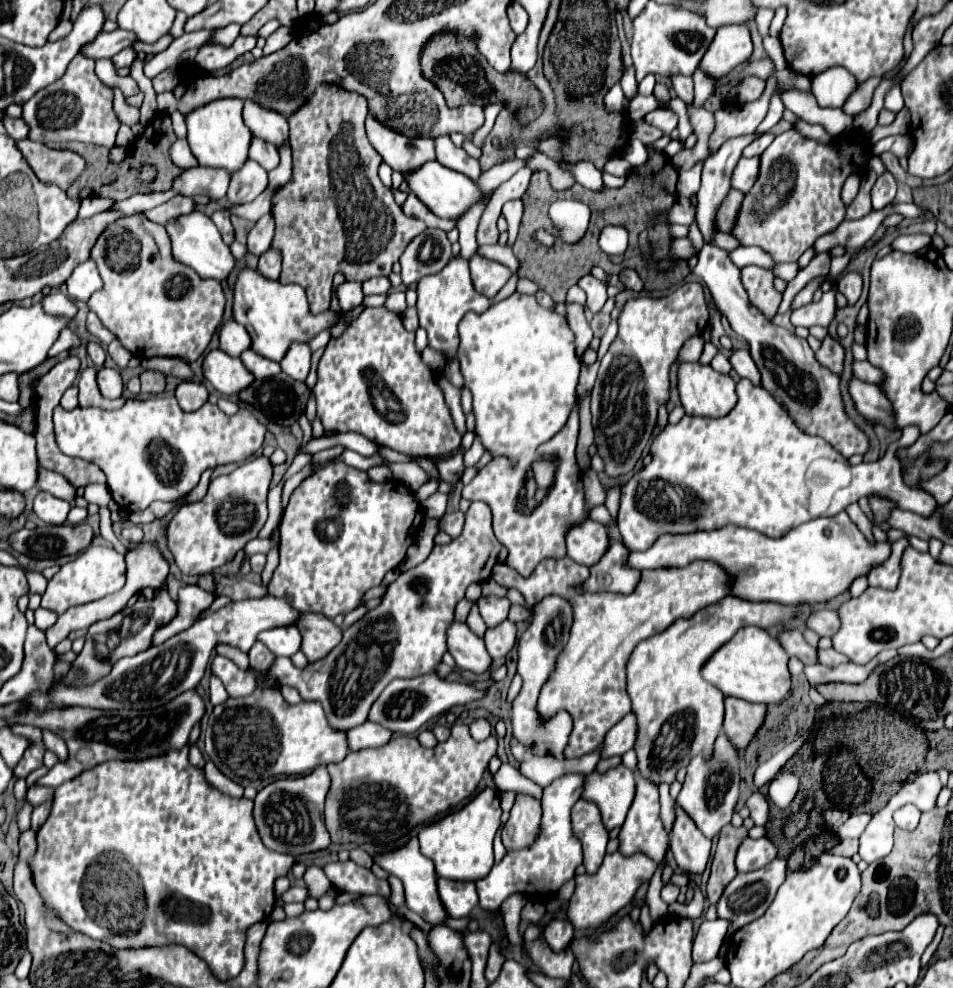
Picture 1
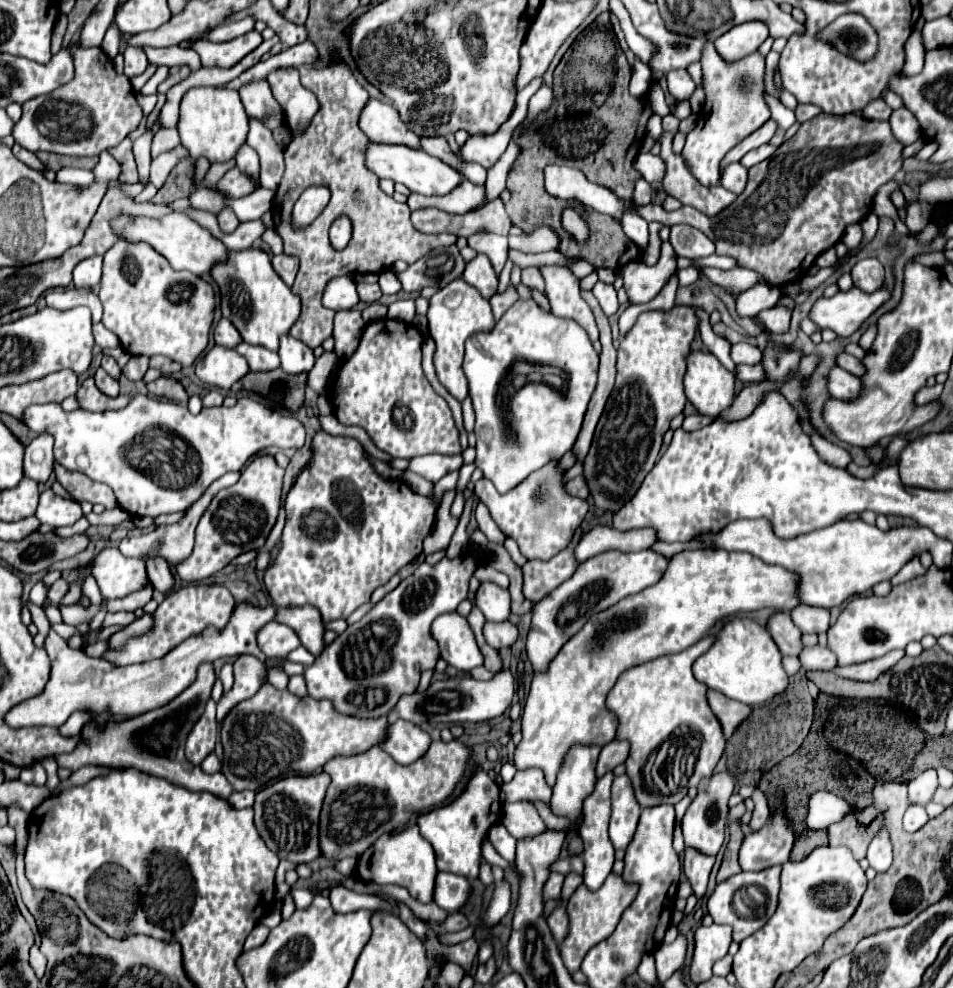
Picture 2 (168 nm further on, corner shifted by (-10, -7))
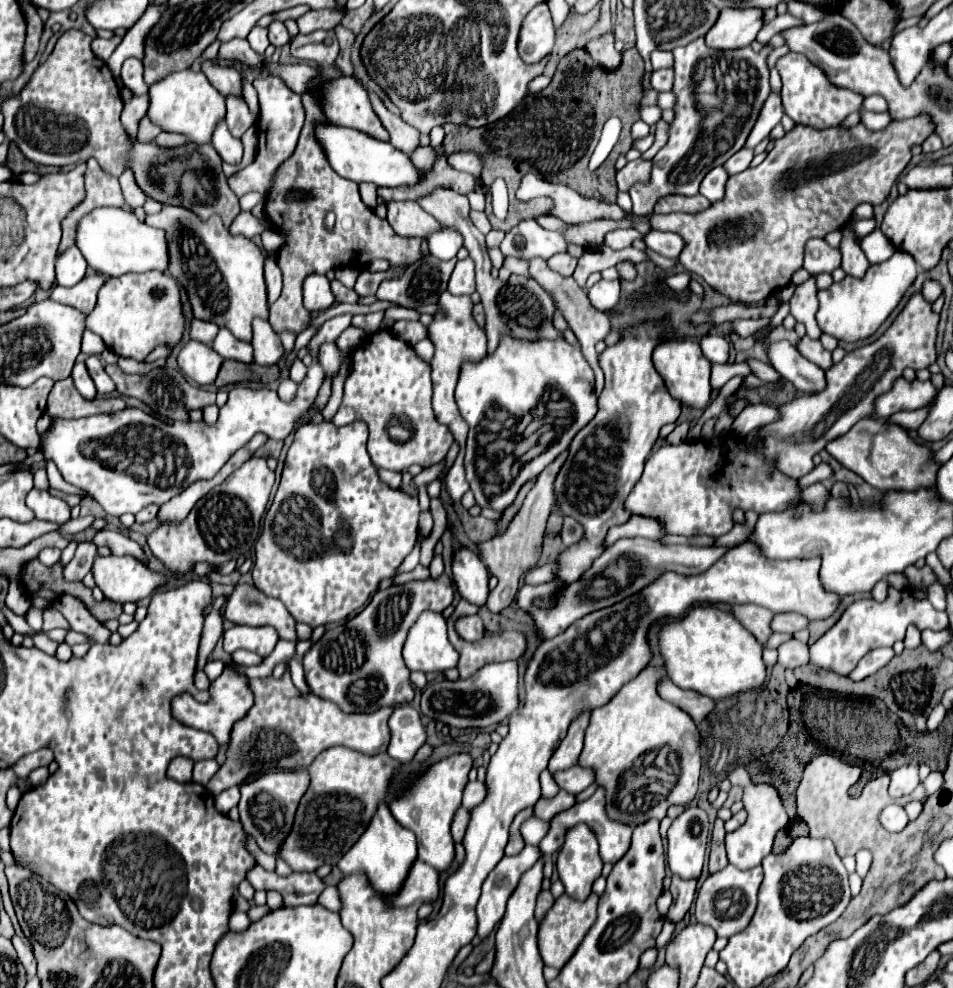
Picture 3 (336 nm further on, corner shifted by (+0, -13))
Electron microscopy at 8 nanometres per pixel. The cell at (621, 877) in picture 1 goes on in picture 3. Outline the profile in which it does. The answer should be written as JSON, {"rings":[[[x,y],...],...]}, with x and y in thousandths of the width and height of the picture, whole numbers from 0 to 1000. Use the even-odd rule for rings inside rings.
{"rings":[[[623,903],[613,913],[600,911],[594,905],[583,909],[581,917],[571,925],[571,931],[567,931],[567,939],[565,939],[565,962],[573,978],[588,982],[598,972],[600,964],[604,964],[613,945],[621,939],[625,931],[625,915],[627,915],[627,907]]]}

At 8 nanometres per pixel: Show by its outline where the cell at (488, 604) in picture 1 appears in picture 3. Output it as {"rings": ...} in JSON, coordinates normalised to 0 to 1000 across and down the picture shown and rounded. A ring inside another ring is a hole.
{"rings":[[[489,553],[474,559],[474,585],[485,605],[499,613],[508,613],[512,605],[512,579],[504,565]]]}

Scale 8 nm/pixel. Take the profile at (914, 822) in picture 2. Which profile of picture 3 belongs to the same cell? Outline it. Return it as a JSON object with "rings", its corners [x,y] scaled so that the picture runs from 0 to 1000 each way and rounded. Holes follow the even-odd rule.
{"rings":[[[934,814],[923,822],[923,832],[932,842],[944,842],[953,834],[953,826],[946,816]]]}

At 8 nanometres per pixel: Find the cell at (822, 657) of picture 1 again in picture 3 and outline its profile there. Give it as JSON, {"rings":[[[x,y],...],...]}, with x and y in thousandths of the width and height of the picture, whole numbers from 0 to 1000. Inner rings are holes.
{"rings":[[[825,648],[823,652],[816,654],[816,672],[821,672],[823,676],[837,676],[842,672],[848,672],[850,664],[848,664],[848,652],[837,650],[837,648]]]}

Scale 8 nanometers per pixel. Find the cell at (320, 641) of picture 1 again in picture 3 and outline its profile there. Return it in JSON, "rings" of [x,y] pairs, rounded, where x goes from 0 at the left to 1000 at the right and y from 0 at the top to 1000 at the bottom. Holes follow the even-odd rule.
{"rings":[[[248,591],[239,603],[235,626],[243,632],[285,634],[294,646],[311,650],[311,628],[290,605],[277,603],[267,591]]]}

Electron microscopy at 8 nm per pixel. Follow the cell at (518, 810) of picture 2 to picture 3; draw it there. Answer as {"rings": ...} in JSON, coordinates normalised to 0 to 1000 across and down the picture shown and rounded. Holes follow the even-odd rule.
{"rings":[[[558,828],[558,830],[550,830],[546,836],[546,842],[552,850],[552,854],[567,854],[567,850],[573,846],[577,838],[577,832],[571,832],[567,828]]]}

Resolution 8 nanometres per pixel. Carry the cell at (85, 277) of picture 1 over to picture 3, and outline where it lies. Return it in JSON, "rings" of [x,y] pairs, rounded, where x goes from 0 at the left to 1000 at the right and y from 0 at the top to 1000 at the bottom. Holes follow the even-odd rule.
{"rings":[[[76,249],[59,259],[59,287],[61,289],[78,289],[90,279],[90,263],[86,255]]]}

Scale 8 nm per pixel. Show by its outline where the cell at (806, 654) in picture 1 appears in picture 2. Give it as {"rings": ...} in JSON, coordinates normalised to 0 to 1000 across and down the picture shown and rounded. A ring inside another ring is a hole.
{"rings":[[[827,619],[812,621],[806,628],[806,640],[810,642],[810,648],[814,648],[814,654],[823,664],[837,664],[842,660],[842,642],[837,634],[833,634]]]}

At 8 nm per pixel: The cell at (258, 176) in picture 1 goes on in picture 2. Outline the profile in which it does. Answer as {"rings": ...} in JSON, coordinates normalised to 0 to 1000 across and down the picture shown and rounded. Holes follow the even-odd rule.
{"rings":[[[256,146],[256,148],[252,150],[252,154],[250,154],[250,158],[248,158],[248,168],[250,168],[256,176],[260,176],[267,184],[271,184],[271,168],[273,168],[271,156],[269,156],[260,146]]]}

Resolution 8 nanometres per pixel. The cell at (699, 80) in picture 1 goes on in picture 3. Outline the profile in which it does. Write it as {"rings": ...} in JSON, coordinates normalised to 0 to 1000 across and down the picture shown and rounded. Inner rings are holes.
{"rings":[[[684,53],[684,69],[705,69],[705,55],[703,53]]]}

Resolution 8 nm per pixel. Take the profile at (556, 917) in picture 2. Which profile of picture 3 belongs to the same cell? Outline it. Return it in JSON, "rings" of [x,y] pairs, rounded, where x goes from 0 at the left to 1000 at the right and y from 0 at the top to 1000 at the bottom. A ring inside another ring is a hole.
{"rings":[[[569,901],[569,903],[565,905],[565,913],[562,913],[562,931],[569,931],[571,925],[573,925],[573,921],[575,921],[579,915],[581,915],[581,909],[579,909],[577,901]]]}

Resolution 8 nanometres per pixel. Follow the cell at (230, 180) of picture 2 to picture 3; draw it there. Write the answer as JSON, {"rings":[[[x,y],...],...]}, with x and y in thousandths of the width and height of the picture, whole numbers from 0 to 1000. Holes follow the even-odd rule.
{"rings":[[[277,77],[269,79],[267,89],[271,93],[271,105],[273,105],[273,117],[271,117],[271,156],[262,168],[248,174],[239,180],[239,188],[248,194],[248,198],[254,198],[258,194],[273,194],[279,198],[283,190],[288,188],[288,176],[294,170],[298,162],[302,162],[308,154],[308,148],[313,144],[315,132],[319,128],[319,109],[313,95],[308,95],[292,77]]]}

